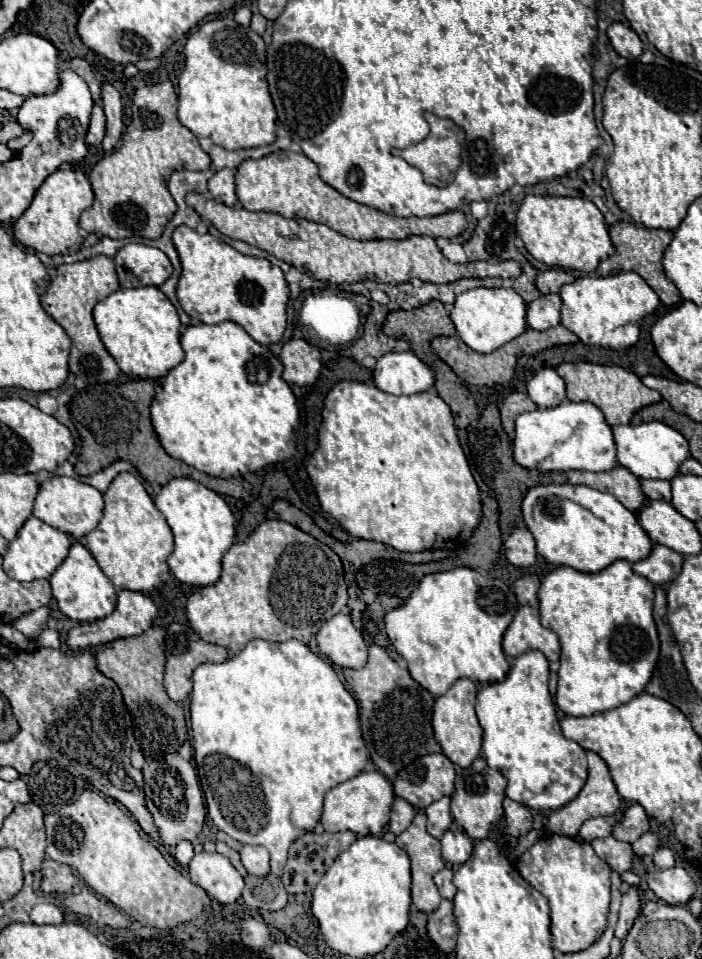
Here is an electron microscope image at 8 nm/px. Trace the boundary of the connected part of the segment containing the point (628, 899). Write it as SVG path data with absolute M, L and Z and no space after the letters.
M630 888L628 894L622 896L622 904L620 904L620 914L618 914L618 924L616 924L616 930L614 930L614 936L624 940L628 930L632 928L634 920L638 918L640 914L640 900L642 900L642 894L638 888Z

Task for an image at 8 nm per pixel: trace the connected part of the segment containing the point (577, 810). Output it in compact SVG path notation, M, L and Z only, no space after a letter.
M588 752L588 780L586 786L582 788L582 792L564 808L554 810L548 816L548 830L554 834L562 834L562 836L576 836L580 826L596 816L612 816L622 808L622 798L610 778L610 770L606 766L606 762L596 754L596 752Z

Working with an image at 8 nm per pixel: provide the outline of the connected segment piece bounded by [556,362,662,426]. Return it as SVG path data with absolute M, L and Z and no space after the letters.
M576 362L576 364L560 364L556 368L556 372L566 382L568 400L596 404L604 412L606 422L610 426L628 424L634 412L662 400L660 392L656 392L652 388L646 388L636 374L632 374L630 370L624 370L620 366L602 366L602 364L590 364L590 362Z

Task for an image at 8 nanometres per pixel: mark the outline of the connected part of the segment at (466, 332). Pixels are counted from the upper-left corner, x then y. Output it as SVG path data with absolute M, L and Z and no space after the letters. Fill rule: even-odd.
M474 288L456 298L450 318L466 346L476 352L494 352L526 330L526 302L512 288Z

